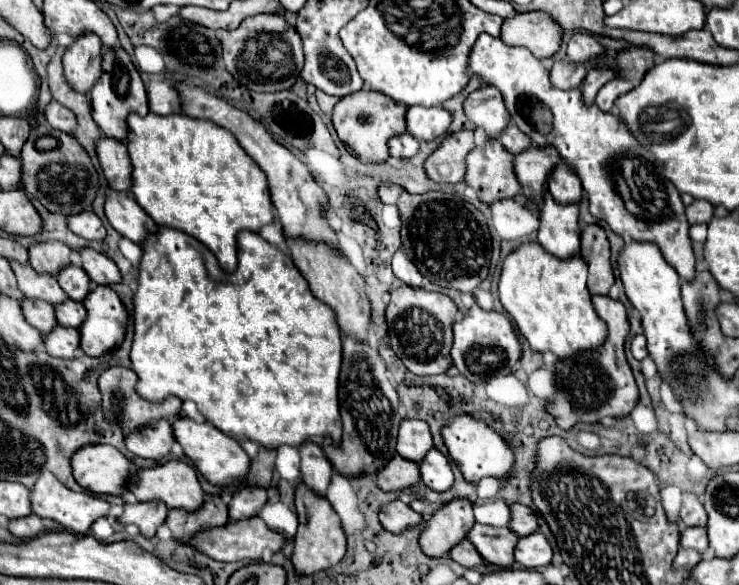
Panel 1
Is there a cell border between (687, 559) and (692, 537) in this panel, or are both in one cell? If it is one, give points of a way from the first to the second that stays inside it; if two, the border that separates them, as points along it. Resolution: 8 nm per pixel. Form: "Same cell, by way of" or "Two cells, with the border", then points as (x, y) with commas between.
Two cells, with the border (680, 548), (696, 550), (697, 552), (699, 552), (699, 554), (702, 554), (703, 558)

